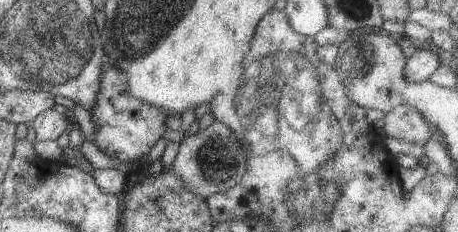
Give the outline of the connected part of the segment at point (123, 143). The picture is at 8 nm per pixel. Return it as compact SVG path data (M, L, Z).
M108 59L102 65L100 78L100 93L96 99L96 107L91 113L92 120L96 123L94 144L100 151L115 160L118 159L122 163L134 162L149 154L152 147L163 137L167 116L160 109L156 109L148 103L144 104L144 101L128 95L126 93L126 76L124 73L120 73L120 69L112 67Z

